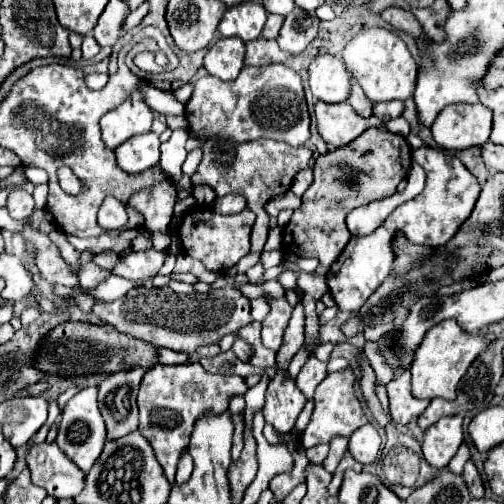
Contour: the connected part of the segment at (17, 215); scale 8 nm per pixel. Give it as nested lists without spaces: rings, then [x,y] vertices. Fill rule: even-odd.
[[[11,188],[7,210],[9,210],[11,218],[15,218],[15,220],[23,220],[23,218],[31,216],[35,210],[33,196],[29,192],[25,192],[23,188]]]

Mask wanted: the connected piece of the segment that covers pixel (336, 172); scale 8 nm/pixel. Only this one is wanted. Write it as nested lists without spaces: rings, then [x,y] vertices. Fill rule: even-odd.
[[[383,126],[369,128],[347,146],[319,156],[313,168],[315,180],[303,194],[301,208],[293,212],[287,224],[283,246],[305,258],[317,258],[319,264],[329,268],[351,238],[345,223],[347,214],[357,206],[391,196],[397,190],[397,184],[407,176],[409,166],[411,148],[399,146],[399,134],[391,134]],[[333,180],[345,180],[349,186],[333,188]]]

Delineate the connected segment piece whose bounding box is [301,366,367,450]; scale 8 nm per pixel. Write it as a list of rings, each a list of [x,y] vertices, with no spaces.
[[[347,366],[341,372],[327,374],[327,378],[317,386],[317,390],[315,390],[315,410],[313,410],[309,426],[301,434],[301,446],[305,446],[305,450],[311,448],[311,446],[317,446],[319,442],[329,442],[331,436],[335,436],[335,434],[351,436],[359,426],[367,424],[367,416],[363,414],[361,402],[359,402],[355,390],[353,390],[355,380],[357,378],[353,374],[353,368]]]

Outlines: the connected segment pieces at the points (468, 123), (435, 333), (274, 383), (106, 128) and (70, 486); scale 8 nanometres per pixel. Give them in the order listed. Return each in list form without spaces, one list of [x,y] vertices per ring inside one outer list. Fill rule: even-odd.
[[[451,104],[431,126],[435,142],[445,150],[485,144],[491,134],[491,110],[483,104]]]
[[[455,320],[439,322],[435,328],[427,332],[423,338],[419,350],[415,352],[415,360],[411,364],[411,394],[415,398],[443,398],[443,400],[455,400],[453,392],[461,380],[461,376],[467,372],[475,356],[487,348],[489,340],[481,334],[467,334],[463,332]]]
[[[277,368],[277,374],[271,380],[265,394],[265,406],[263,406],[265,422],[271,424],[277,432],[291,432],[305,402],[307,398],[297,388],[289,372]]]
[[[139,94],[125,100],[119,108],[107,112],[101,118],[101,138],[109,150],[115,150],[119,144],[129,140],[131,136],[147,134],[151,130],[153,112],[143,102]]]
[[[29,440],[25,450],[31,482],[45,488],[49,496],[57,500],[75,498],[83,490],[85,472],[79,472],[79,468],[59,452],[55,442],[33,444],[33,440]]]

